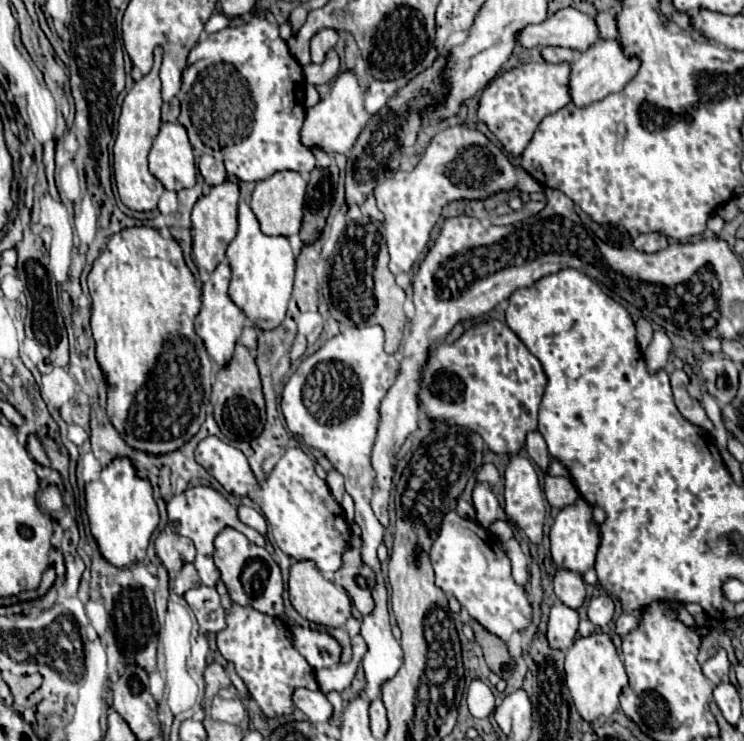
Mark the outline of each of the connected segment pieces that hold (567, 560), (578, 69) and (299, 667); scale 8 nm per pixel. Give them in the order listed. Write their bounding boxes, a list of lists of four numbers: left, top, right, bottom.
[[550,496,600,574],[570,40,640,108],[218,604,318,716]]

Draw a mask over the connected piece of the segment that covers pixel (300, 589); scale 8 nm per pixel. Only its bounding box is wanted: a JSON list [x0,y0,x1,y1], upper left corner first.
[288,560,352,626]

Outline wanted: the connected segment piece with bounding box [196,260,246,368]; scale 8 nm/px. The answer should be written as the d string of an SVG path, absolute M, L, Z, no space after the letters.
M224 260L210 276L208 280L204 282L202 286L202 310L200 314L196 316L196 332L198 336L204 340L206 348L208 348L208 354L212 356L214 360L214 366L220 368L224 366L230 358L232 358L232 352L234 352L234 344L242 332L242 326L244 326L244 312L242 308L238 308L232 298L228 296L228 284L230 284L230 276L232 276L232 270L230 270L230 264L228 260Z

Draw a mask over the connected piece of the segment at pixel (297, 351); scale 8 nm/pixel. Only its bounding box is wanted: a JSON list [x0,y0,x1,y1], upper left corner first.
[290,334,306,360]

